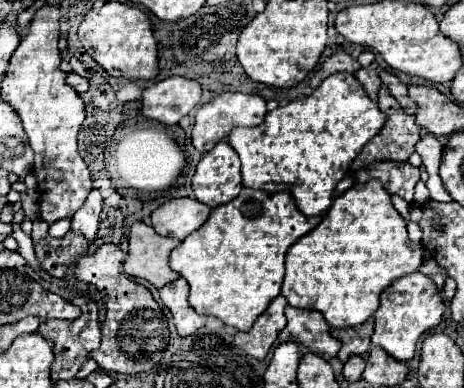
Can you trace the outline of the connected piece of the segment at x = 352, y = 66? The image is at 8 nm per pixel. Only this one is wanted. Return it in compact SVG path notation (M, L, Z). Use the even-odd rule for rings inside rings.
M337 52L337 54L325 58L325 62L319 66L319 70L315 70L315 74L309 80L309 86L317 88L321 84L321 80L325 80L327 76L331 76L335 72L351 72L353 74L353 72L357 72L357 68L359 68L359 62L355 58L351 58L345 52Z

